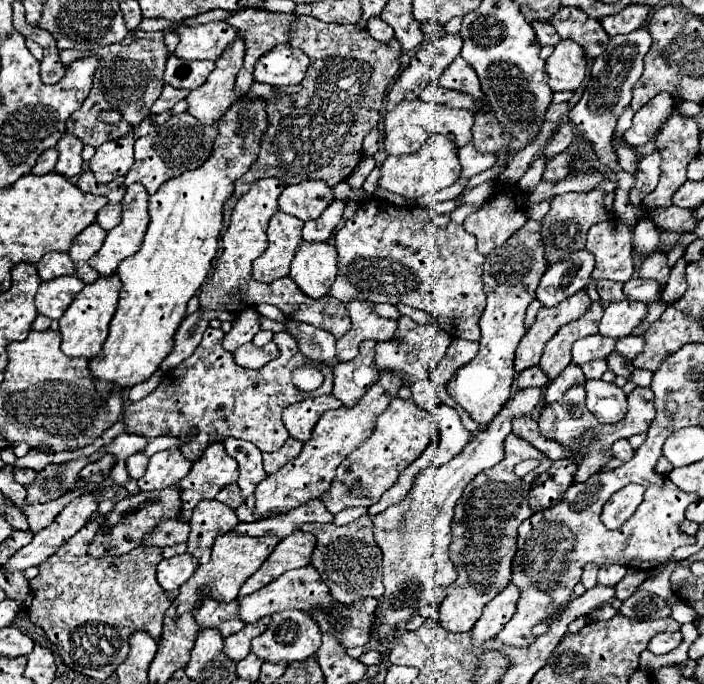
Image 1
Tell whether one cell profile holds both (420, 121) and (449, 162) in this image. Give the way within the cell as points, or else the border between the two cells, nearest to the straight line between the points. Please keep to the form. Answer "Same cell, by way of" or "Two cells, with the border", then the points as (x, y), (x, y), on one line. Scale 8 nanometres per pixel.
Two cells, with the border (389, 155), (403, 156), (409, 153), (416, 153), (423, 146), (423, 143), (435, 133), (446, 135), (458, 148)

